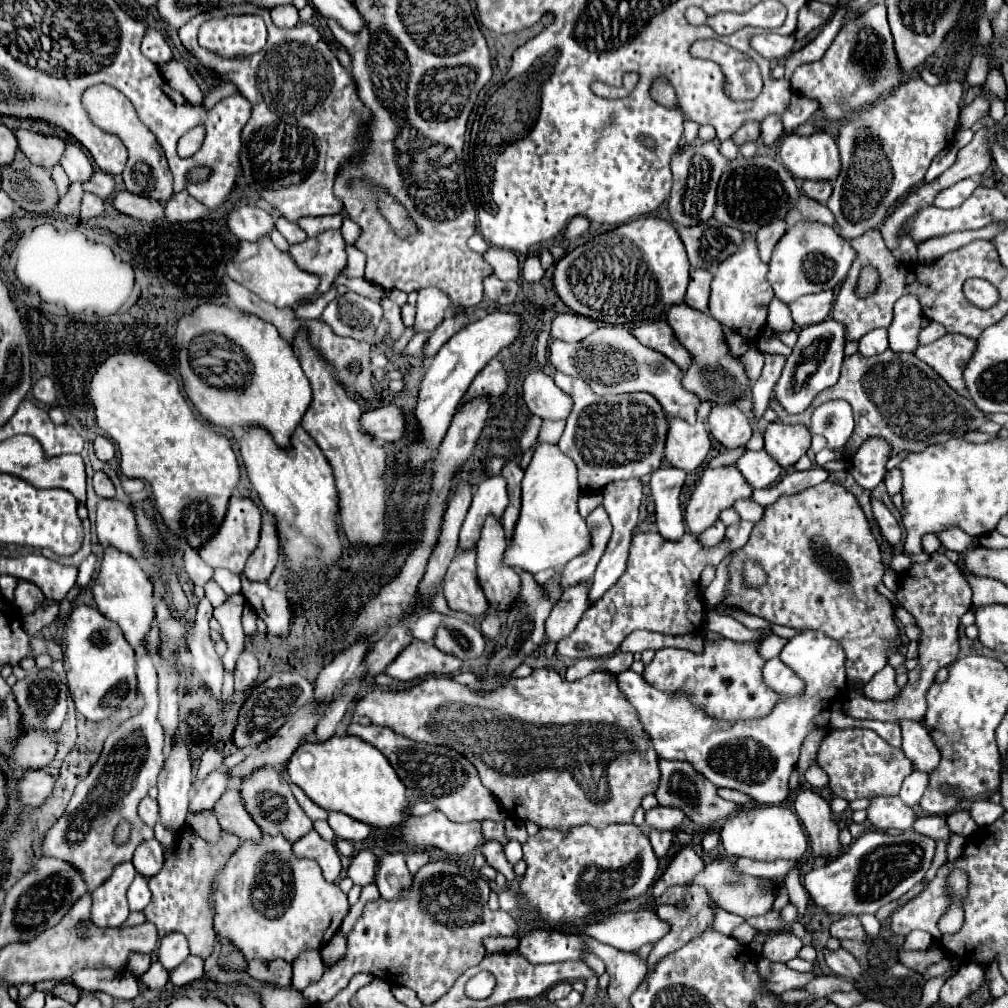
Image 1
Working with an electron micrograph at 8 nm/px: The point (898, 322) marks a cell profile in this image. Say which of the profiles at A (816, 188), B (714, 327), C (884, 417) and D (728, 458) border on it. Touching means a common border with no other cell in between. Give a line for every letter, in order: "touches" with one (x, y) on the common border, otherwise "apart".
A: apart
B: apart
C: touches (900, 352)
D: apart

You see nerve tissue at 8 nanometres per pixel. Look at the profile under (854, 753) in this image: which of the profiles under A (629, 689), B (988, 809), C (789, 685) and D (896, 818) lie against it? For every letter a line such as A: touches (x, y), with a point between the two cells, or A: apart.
A: touches (865, 728)
B: apart
C: apart
D: touches (884, 796)

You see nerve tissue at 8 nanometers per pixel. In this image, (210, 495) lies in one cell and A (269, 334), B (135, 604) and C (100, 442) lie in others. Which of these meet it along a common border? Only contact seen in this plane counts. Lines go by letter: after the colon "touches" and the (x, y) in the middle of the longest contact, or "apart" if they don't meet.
A: touches (193, 407)
B: apart
C: touches (112, 441)

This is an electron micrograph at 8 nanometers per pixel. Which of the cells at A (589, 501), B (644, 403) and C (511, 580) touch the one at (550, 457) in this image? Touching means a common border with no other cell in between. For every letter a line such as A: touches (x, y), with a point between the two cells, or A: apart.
A: touches (577, 507)
B: touches (574, 465)
C: touches (506, 563)

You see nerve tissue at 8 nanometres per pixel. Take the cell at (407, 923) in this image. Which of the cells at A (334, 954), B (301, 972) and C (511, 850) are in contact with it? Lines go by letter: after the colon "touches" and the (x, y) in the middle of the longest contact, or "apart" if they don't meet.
A: touches (343, 956)
B: touches (315, 981)
C: apart

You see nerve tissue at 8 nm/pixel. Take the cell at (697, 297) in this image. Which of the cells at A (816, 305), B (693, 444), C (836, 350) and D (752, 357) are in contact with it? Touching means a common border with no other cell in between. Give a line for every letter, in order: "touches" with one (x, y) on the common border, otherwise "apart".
A: apart
B: apart
C: apart
D: apart

